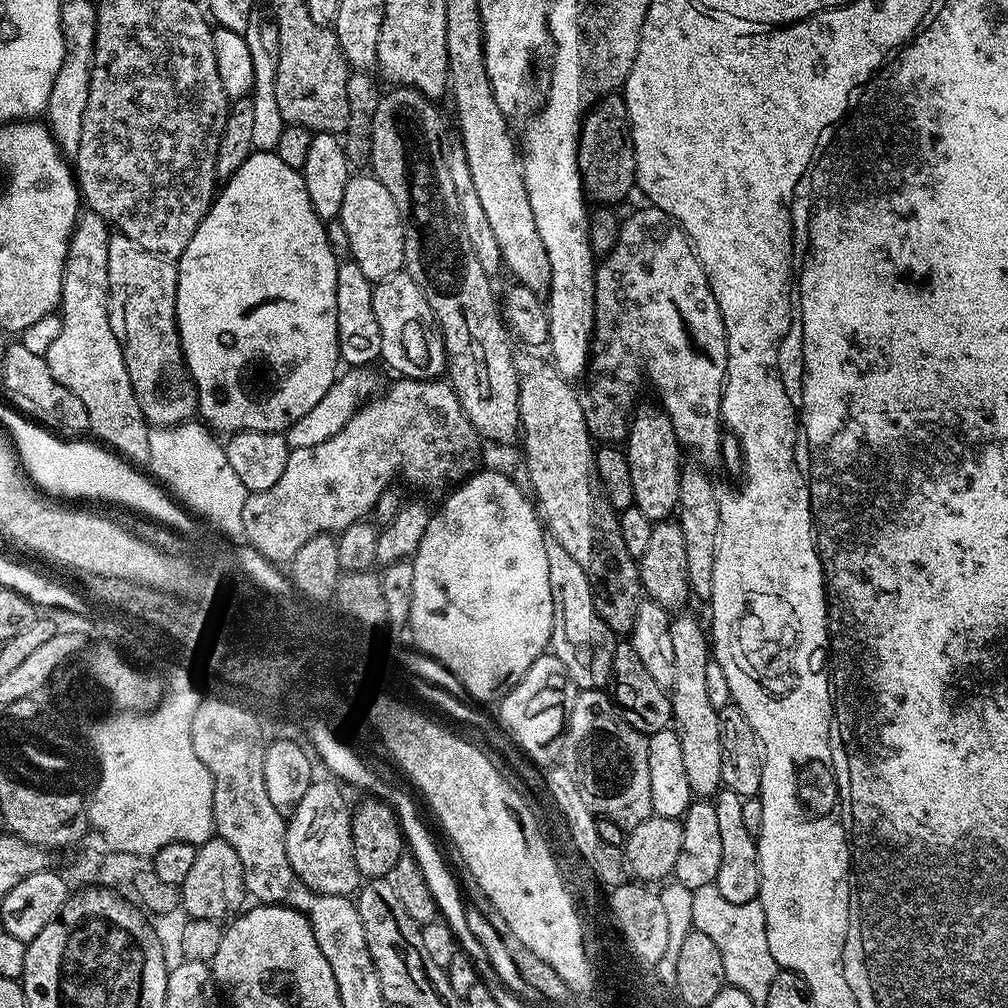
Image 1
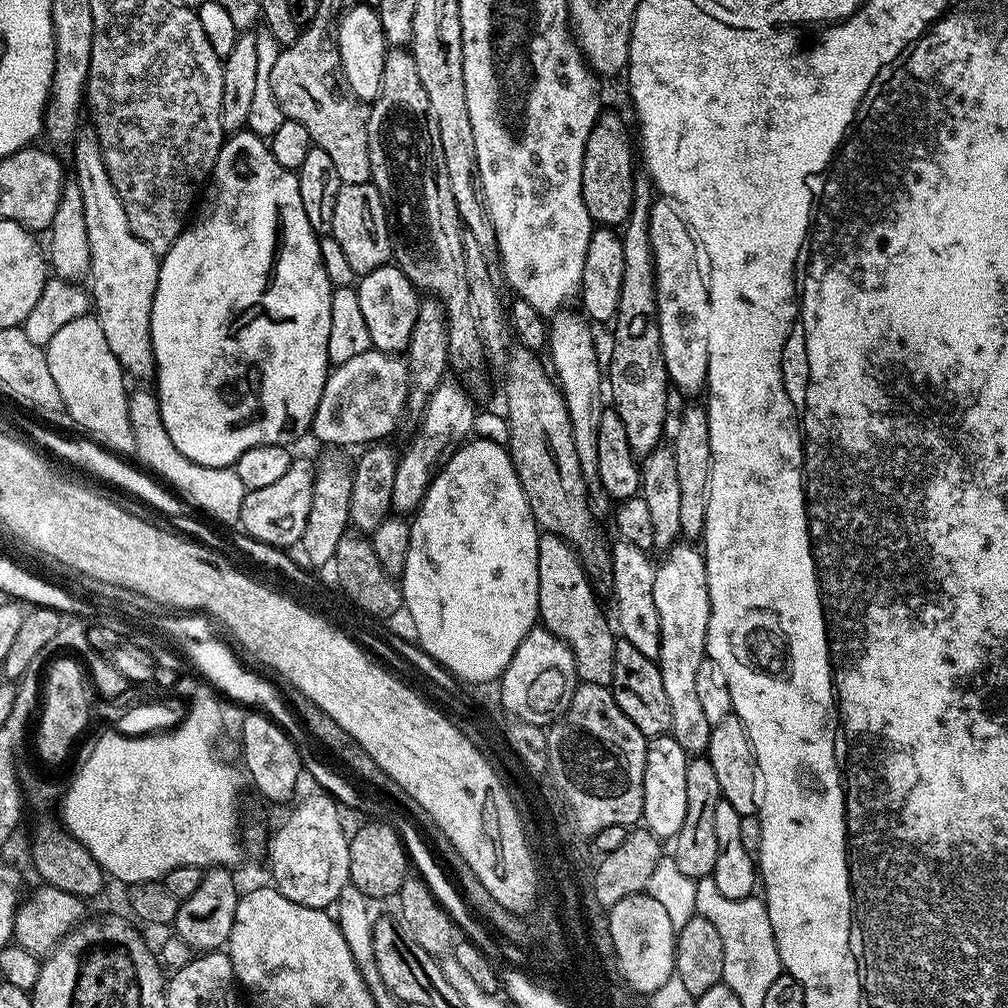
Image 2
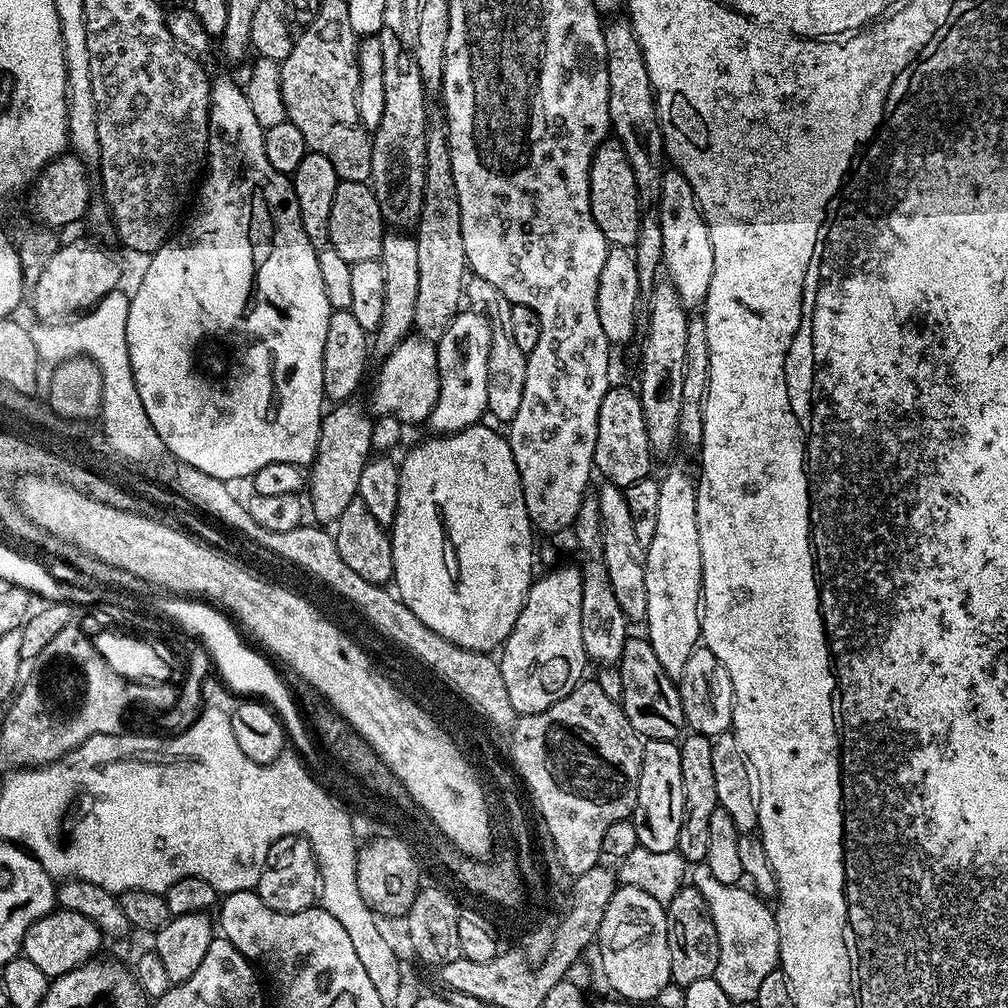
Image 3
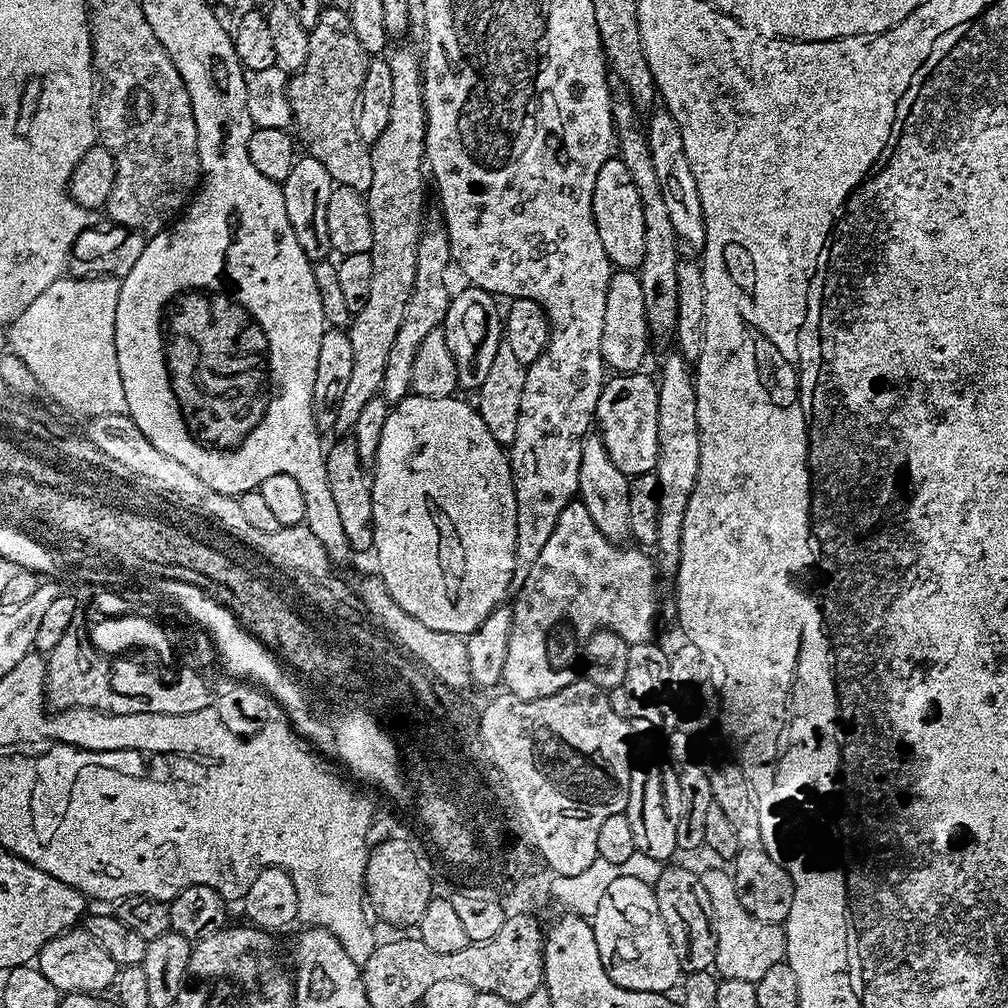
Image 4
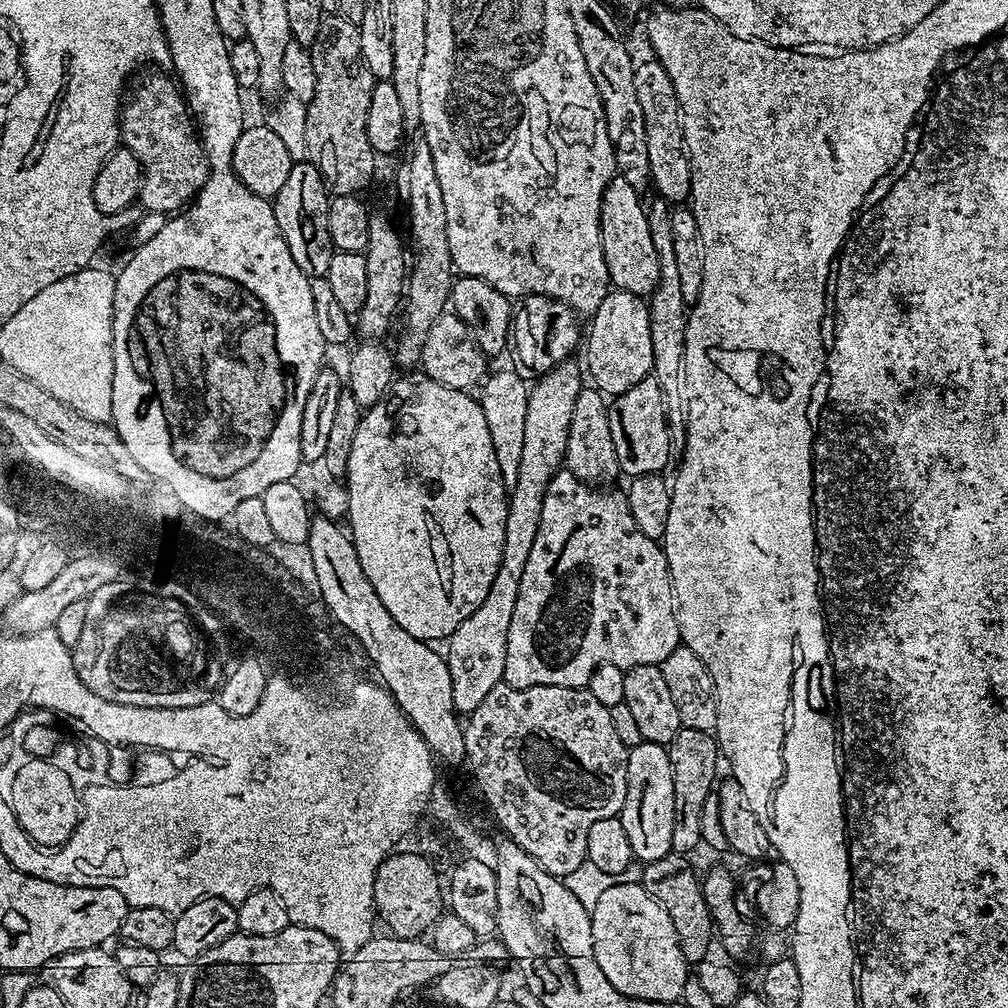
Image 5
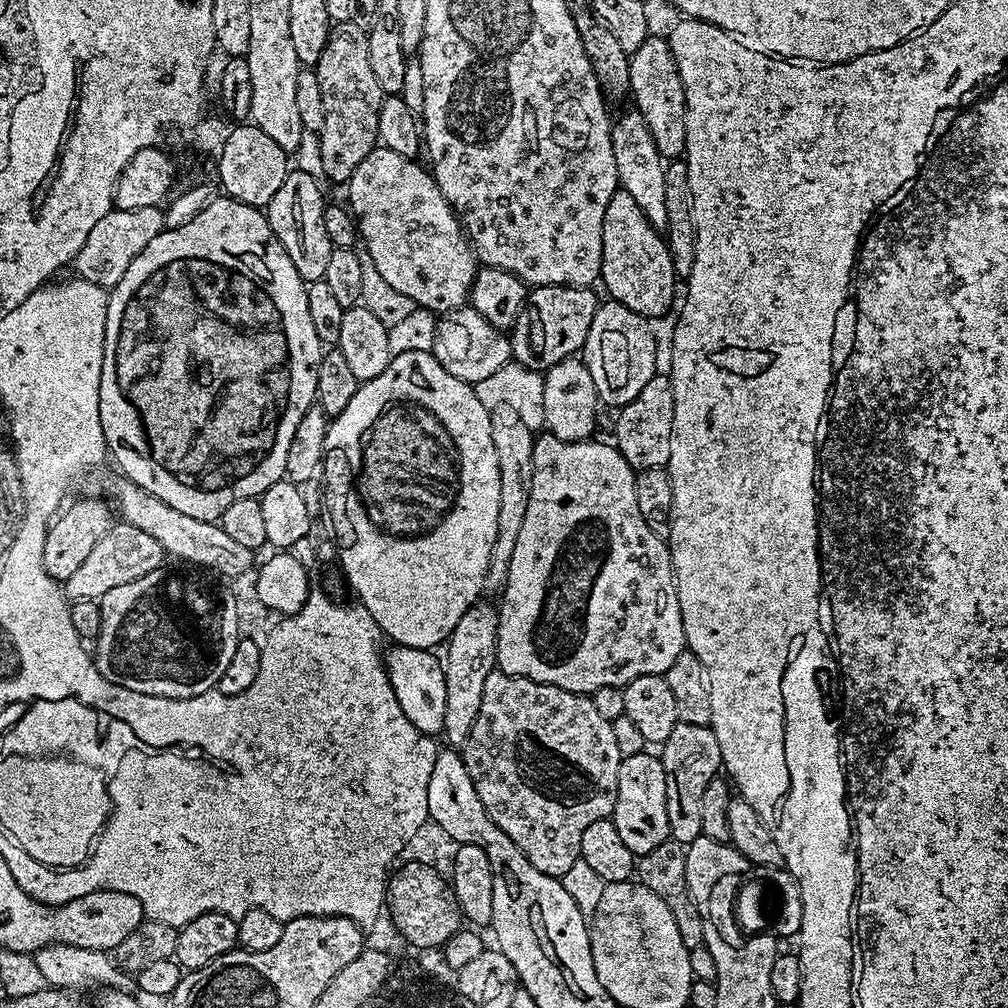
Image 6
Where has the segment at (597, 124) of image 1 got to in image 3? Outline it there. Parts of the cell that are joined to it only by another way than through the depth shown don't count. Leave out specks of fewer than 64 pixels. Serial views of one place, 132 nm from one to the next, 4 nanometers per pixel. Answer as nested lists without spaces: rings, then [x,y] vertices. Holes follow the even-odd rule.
[[[605,139],[599,144],[592,156],[592,165],[588,171],[590,178],[590,206],[598,230],[607,238],[609,245],[617,248],[631,249],[638,238],[640,225],[640,199],[634,186],[634,170],[626,158],[626,150],[616,143],[615,139]]]

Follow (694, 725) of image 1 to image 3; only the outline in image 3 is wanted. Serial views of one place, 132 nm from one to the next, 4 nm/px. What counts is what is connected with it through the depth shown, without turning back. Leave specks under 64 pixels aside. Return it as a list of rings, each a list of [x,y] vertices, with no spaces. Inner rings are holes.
[[[672,468],[665,476],[659,477],[658,523],[654,538],[644,550],[646,566],[646,639],[654,646],[654,654],[662,665],[662,670],[673,678],[679,678],[686,670],[690,654],[701,643],[700,613],[704,583],[702,582],[702,546],[698,546],[698,510],[696,509],[697,481],[684,468]]]

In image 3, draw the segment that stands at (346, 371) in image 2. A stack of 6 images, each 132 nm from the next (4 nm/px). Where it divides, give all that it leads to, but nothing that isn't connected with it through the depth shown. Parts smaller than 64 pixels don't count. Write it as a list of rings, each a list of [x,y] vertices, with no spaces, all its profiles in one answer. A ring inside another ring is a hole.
[[[410,334],[399,346],[379,361],[376,381],[372,384],[371,411],[377,417],[397,416],[401,424],[423,425],[438,400],[438,358],[436,345],[417,334]]]

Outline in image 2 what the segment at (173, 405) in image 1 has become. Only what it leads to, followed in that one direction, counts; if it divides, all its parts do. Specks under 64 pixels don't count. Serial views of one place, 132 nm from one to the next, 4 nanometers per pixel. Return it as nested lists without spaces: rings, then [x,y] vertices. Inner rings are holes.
[[[87,130],[77,131],[76,139],[70,145],[70,153],[72,152],[72,168],[70,164],[70,172],[74,175],[74,182],[78,186],[78,190],[82,194],[82,214],[86,218],[86,238],[90,246],[90,266],[88,267],[88,276],[92,280],[92,288],[90,287],[91,303],[94,305],[94,315],[96,321],[102,326],[102,334],[106,334],[106,342],[110,342],[110,350],[114,350],[114,358],[118,358],[118,362],[123,366],[125,373],[129,377],[132,376],[136,380],[151,381],[156,374],[156,359],[154,358],[154,350],[152,349],[152,335],[150,334],[150,318],[152,317],[152,307],[154,306],[154,294],[158,290],[158,274],[160,273],[161,257],[146,242],[142,242],[130,230],[130,222],[126,218],[126,210],[122,206],[122,198],[118,198],[118,190],[114,190],[114,182],[110,182],[110,174],[106,170],[106,162],[102,158],[102,150],[100,144],[96,140],[95,131]]]

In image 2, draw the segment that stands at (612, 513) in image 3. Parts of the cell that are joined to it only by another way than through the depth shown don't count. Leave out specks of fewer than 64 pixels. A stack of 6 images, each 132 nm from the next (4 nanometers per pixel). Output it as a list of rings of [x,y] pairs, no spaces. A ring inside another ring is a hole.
[[[617,539],[615,543],[610,548],[612,596],[616,599],[615,627],[626,642],[631,642],[642,654],[646,654],[646,658],[656,660],[660,655],[658,609],[654,607],[656,564],[648,557],[649,553],[645,549],[622,539]]]

